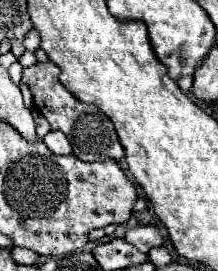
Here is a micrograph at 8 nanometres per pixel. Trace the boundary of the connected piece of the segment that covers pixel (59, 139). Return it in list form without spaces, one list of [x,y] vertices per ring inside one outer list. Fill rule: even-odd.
[[[49,131],[45,137],[43,137],[43,143],[55,153],[55,155],[69,155],[73,151],[69,139],[65,137],[63,131]]]

